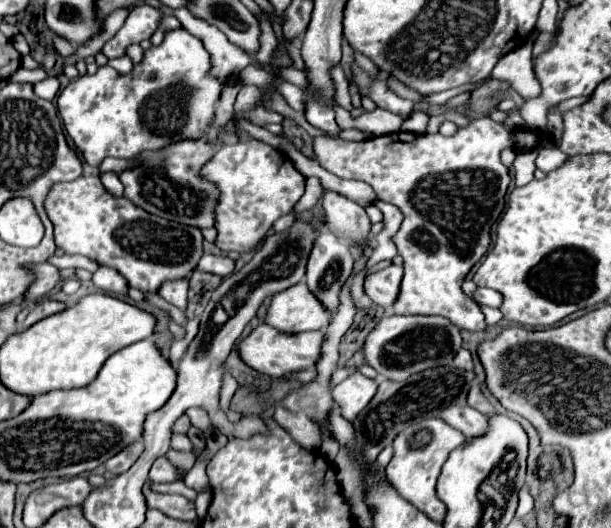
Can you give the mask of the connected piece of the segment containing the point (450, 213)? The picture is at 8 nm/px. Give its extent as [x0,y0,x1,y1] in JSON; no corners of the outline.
[314,118,542,332]

